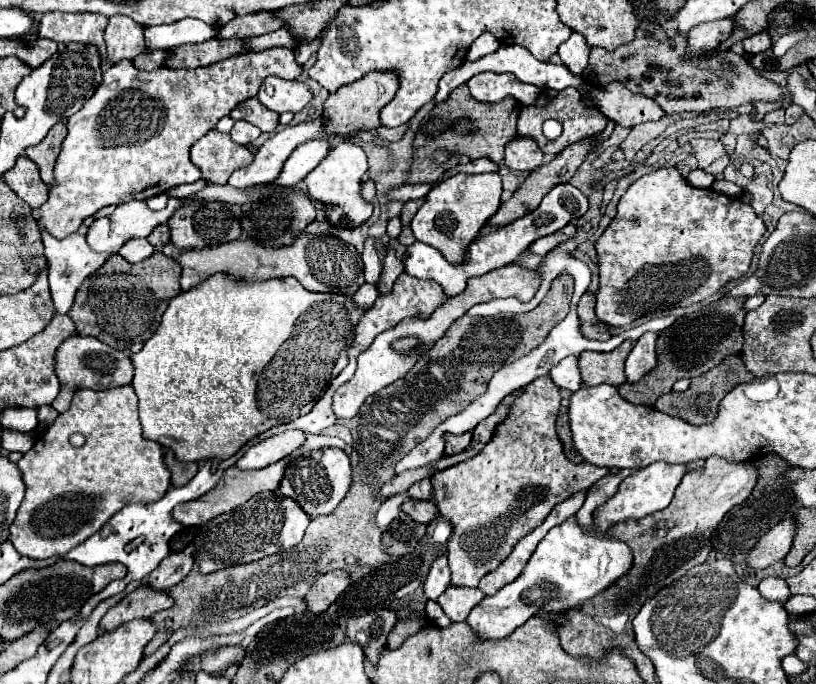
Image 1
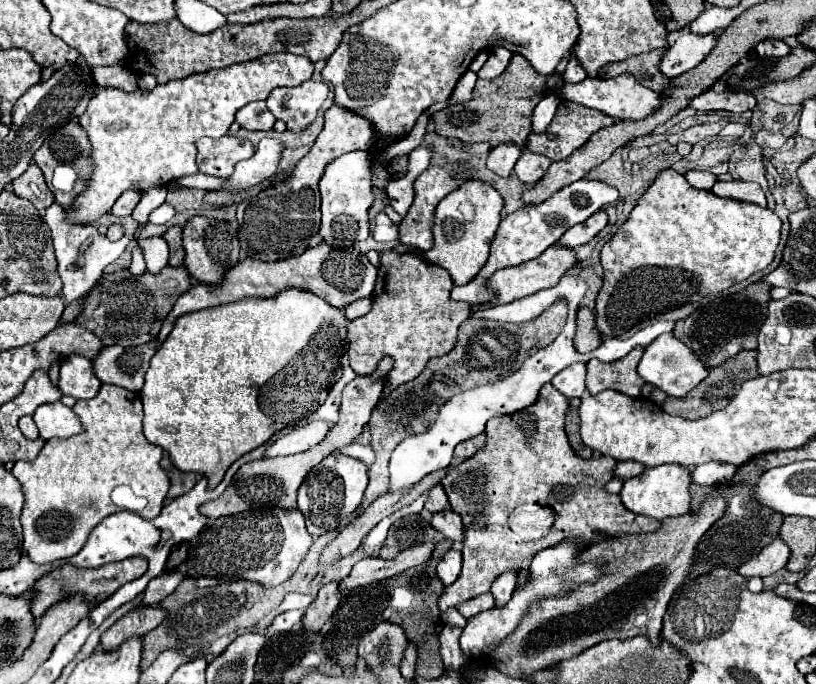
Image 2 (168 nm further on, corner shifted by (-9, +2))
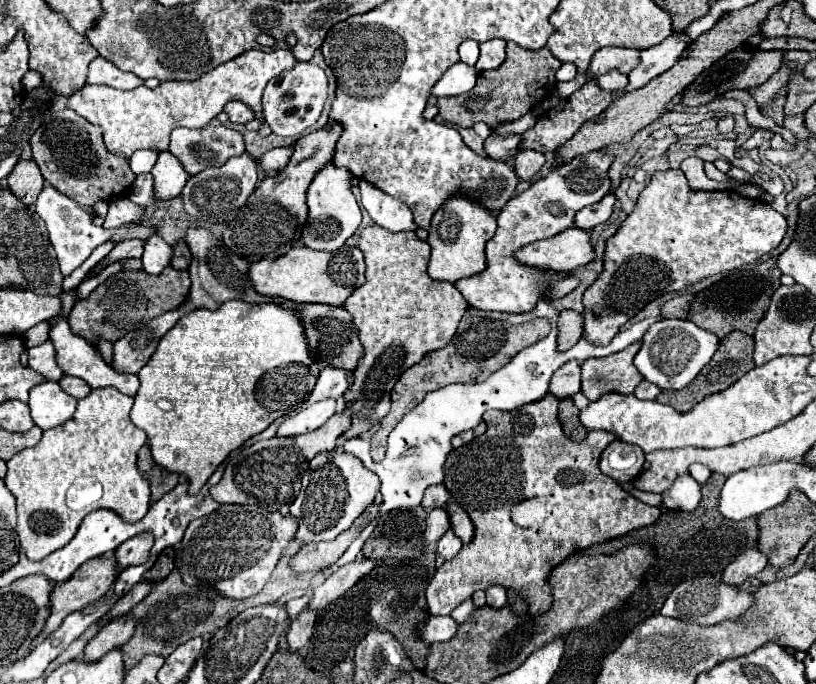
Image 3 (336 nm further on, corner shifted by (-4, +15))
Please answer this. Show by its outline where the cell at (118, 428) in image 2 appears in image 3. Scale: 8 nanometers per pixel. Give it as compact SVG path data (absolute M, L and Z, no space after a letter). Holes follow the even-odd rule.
M114 387L92 389L88 397L78 401L76 411L70 421L44 431L38 445L34 445L30 449L22 449L8 461L8 473L6 473L4 483L10 489L10 493L16 497L16 511L18 511L16 533L20 539L20 547L24 549L24 553L30 561L42 561L56 549L68 545L72 541L72 537L76 535L82 519L96 509L110 509L110 511L118 513L124 521L130 521L130 523L140 521L146 515L146 511L150 507L150 485L136 469L136 455L138 455L138 449L146 443L146 433L130 421L132 403L134 403L132 397L122 395ZM82 475L96 477L104 487L104 495L100 501L96 501L80 511L74 511L66 505L66 491L74 483L74 479L82 477Z

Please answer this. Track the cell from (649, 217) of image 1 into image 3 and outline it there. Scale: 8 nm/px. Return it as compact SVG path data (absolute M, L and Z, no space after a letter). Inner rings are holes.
M680 169L656 173L648 187L640 193L634 211L626 217L616 235L608 239L604 253L604 271L584 293L584 339L594 345L608 345L620 331L620 327L652 299L664 293L684 291L686 287L710 275L754 263L780 245L786 229L786 219L760 199L742 197L732 189L710 193L692 191Z

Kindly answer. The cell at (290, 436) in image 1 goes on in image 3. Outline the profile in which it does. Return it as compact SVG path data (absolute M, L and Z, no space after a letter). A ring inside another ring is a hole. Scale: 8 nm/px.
M334 399L318 401L306 409L302 409L298 415L282 421L278 435L280 437L294 437L294 435L310 433L310 431L318 429L320 425L324 425L334 413L336 413L336 401Z

